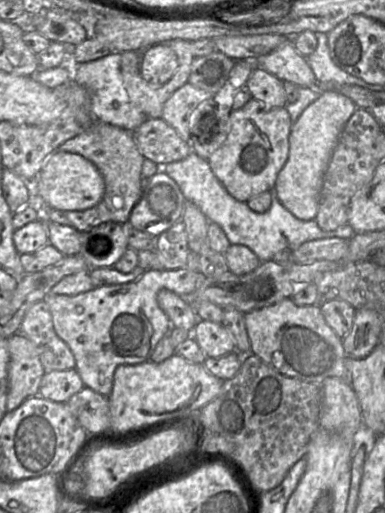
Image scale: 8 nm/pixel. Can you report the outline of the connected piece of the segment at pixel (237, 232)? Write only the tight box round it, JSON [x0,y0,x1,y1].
[162,151,355,262]

